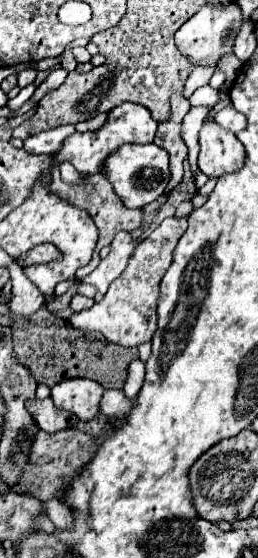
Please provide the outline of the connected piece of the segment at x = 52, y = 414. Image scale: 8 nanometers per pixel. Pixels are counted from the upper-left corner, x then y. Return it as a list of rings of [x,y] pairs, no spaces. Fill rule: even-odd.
[[[38,398],[26,400],[26,410],[32,414],[34,422],[44,432],[66,430],[70,424],[78,422],[78,418],[74,414],[60,410],[60,408],[54,408],[54,402],[50,398],[46,398],[46,400],[38,400]]]

